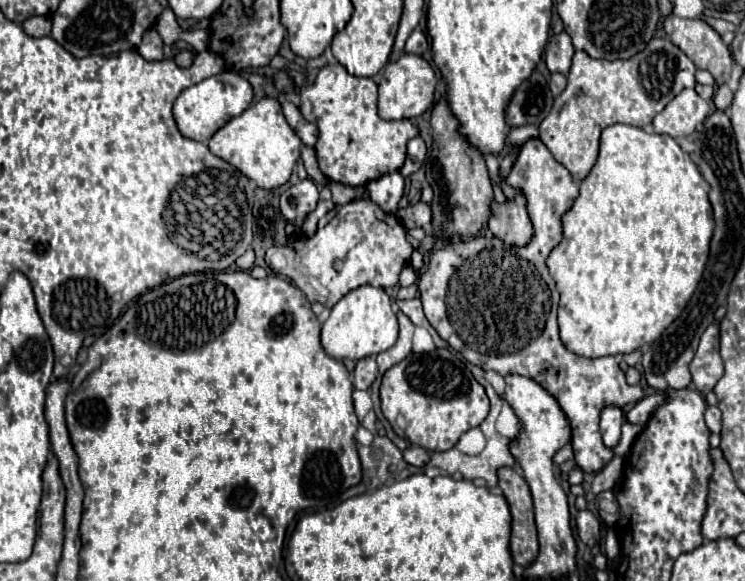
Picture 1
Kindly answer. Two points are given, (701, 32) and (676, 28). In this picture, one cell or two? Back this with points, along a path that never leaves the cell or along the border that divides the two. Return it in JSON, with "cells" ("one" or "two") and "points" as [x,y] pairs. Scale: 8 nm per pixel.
{"cells":"one","points":[[689,32]]}

